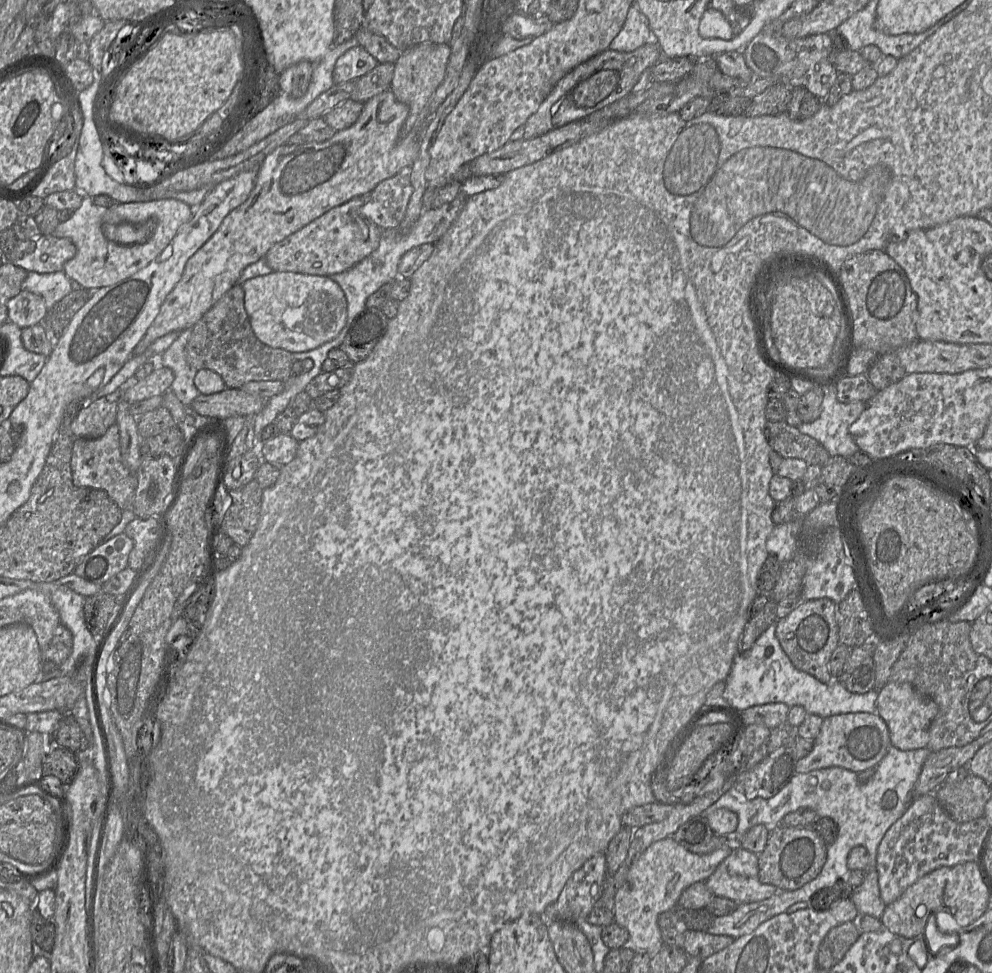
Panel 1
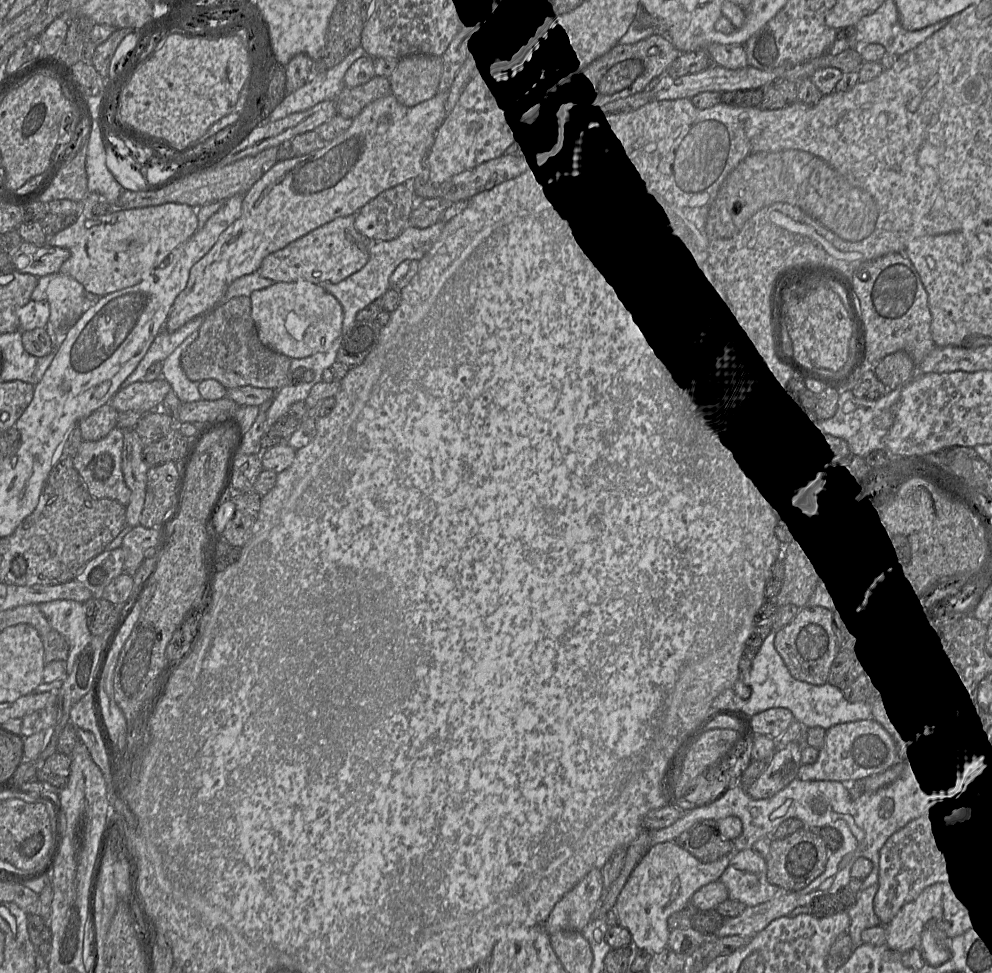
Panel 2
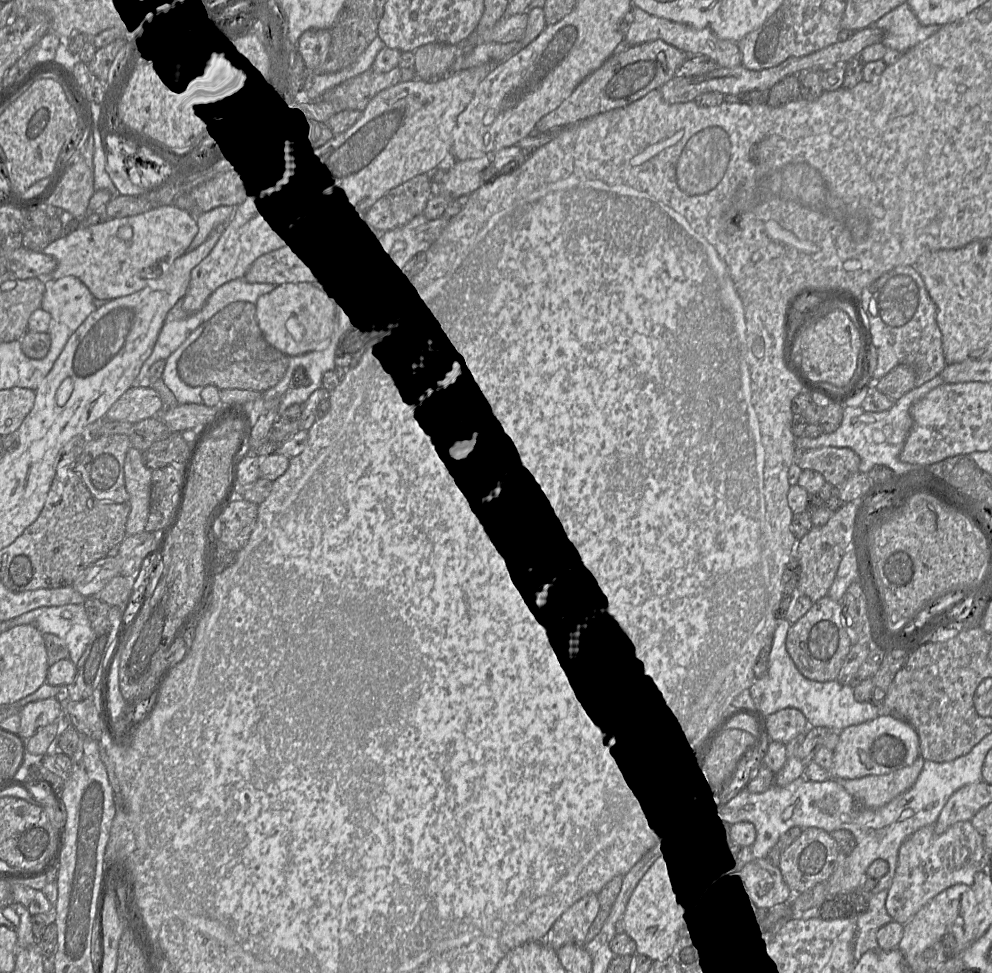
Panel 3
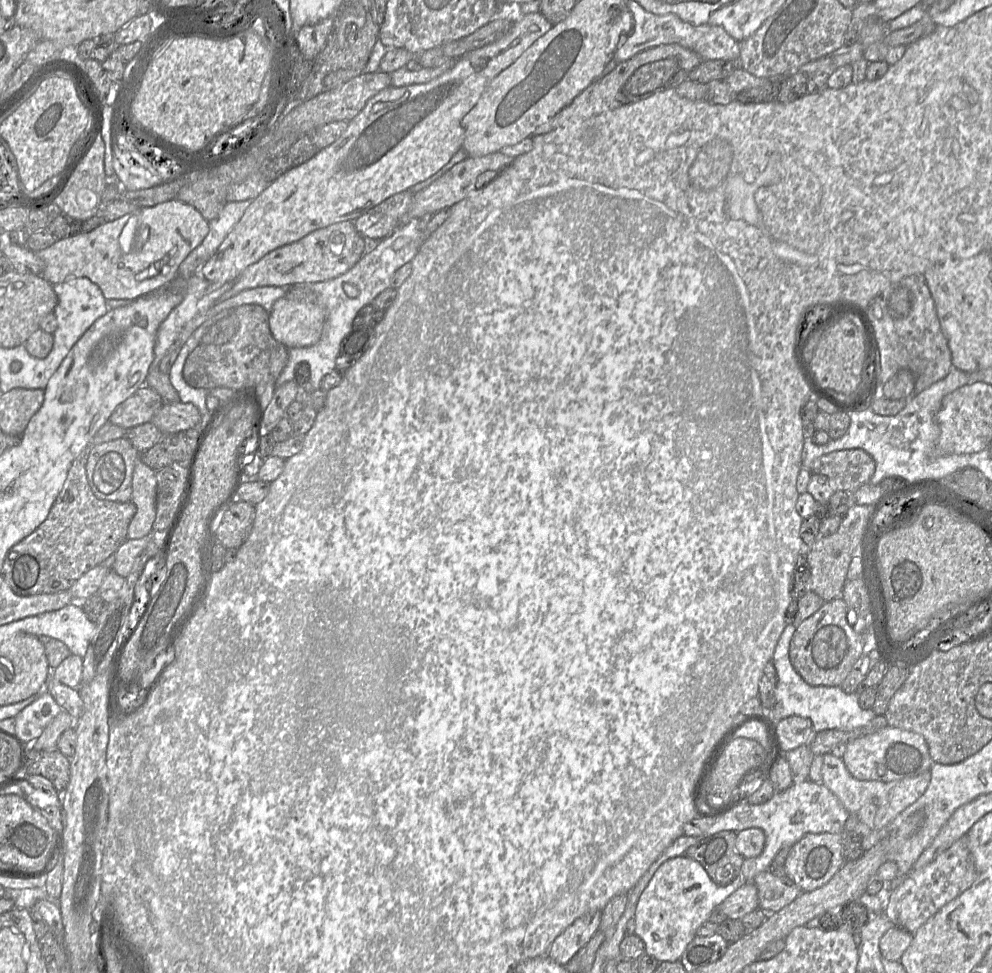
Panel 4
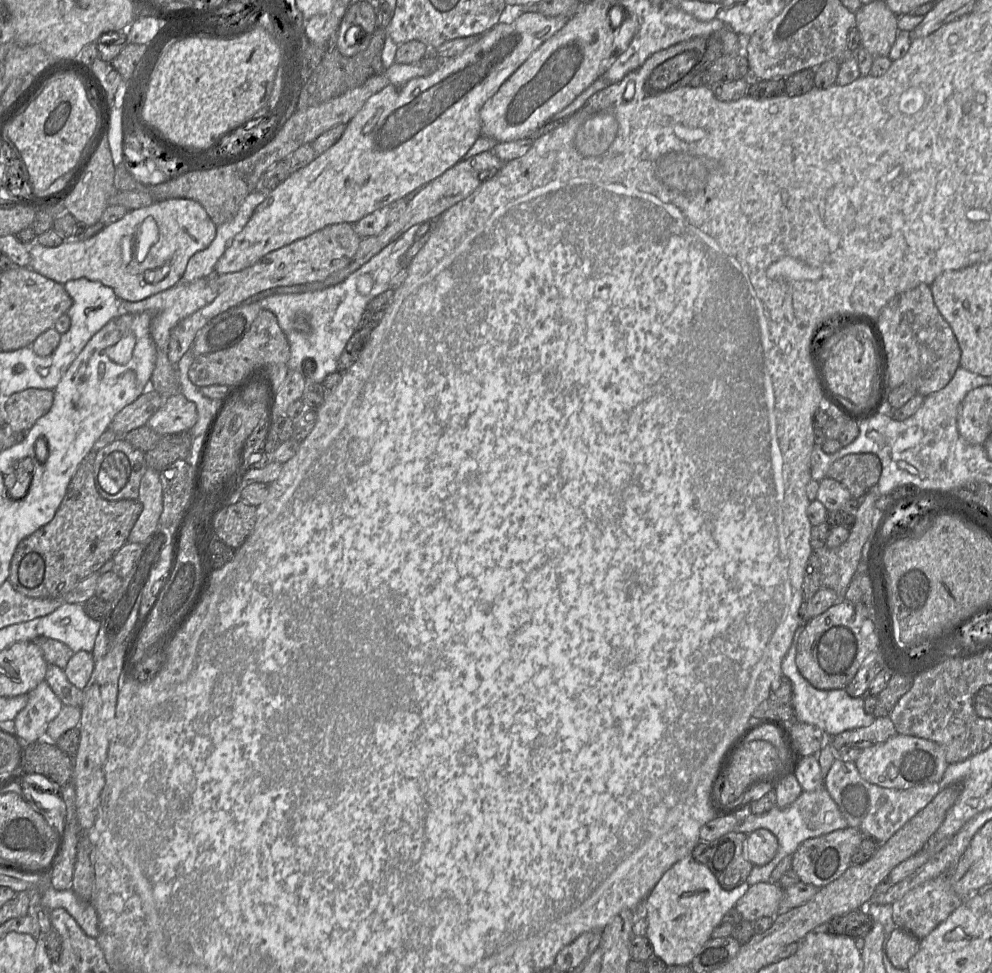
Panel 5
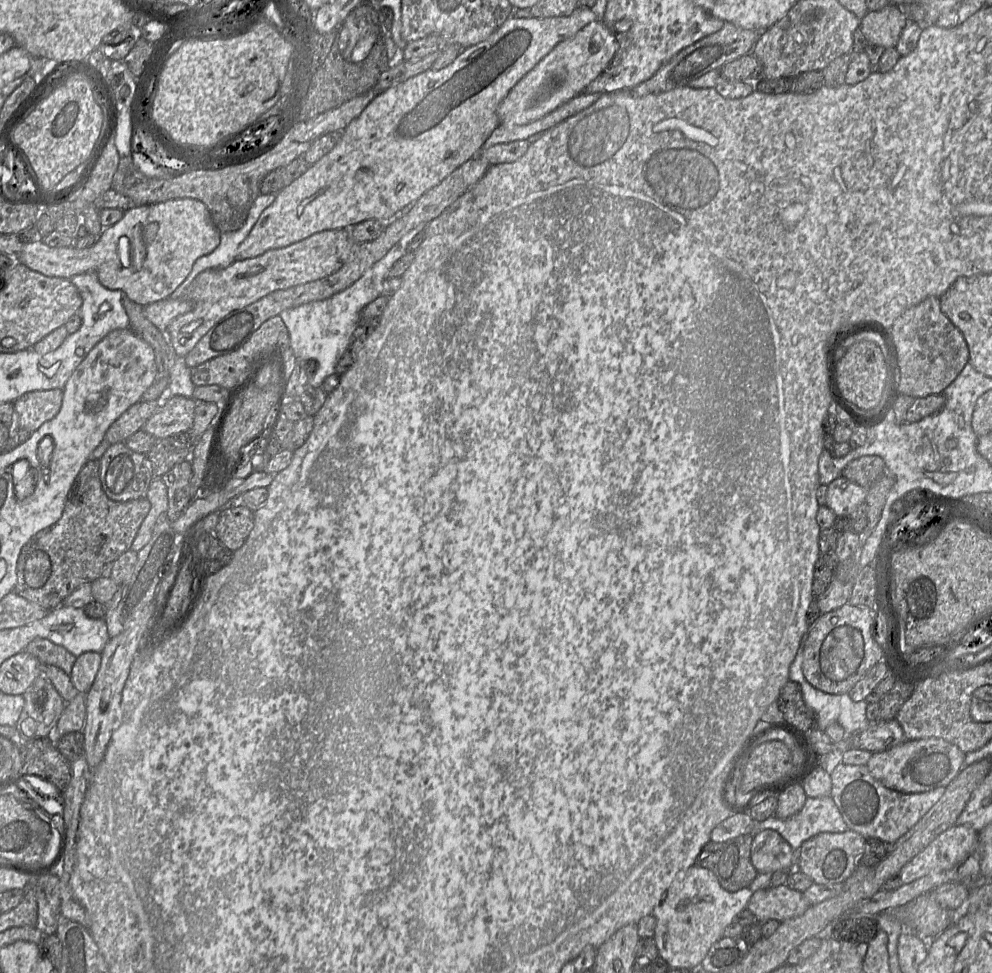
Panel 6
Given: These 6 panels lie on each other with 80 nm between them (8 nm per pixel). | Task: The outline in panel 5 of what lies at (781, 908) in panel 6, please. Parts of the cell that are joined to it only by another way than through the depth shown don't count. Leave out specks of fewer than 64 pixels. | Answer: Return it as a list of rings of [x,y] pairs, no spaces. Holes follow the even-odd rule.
[[[757,883],[749,887],[746,894],[735,904],[734,909],[744,920],[754,922],[762,917],[775,917],[784,896],[778,883]]]

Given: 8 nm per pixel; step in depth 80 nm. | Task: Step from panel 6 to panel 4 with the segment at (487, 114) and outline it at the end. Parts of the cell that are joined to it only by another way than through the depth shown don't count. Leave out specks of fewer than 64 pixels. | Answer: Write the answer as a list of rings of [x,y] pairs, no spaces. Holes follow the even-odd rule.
[[[541,12],[524,14],[499,40],[461,56],[448,71],[433,80],[401,87],[389,86],[371,97],[335,142],[308,161],[289,169],[251,201],[215,254],[200,268],[199,274],[213,286],[234,281],[248,266],[269,252],[296,242],[317,229],[342,221],[354,221],[388,197],[434,175],[462,149],[465,130],[461,121],[487,86],[552,26]]]

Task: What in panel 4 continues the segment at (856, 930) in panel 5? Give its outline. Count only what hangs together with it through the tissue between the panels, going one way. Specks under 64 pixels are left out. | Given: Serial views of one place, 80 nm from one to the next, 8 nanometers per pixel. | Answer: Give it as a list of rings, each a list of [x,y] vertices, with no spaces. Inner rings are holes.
[[[853,900],[815,917],[807,926],[823,931],[856,931],[868,922],[868,918],[867,907],[860,900]]]

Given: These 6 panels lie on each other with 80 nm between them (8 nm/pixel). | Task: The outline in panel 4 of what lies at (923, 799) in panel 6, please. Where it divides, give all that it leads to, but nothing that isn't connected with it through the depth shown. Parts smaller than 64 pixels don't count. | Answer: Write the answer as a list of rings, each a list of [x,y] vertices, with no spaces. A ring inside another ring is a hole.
[[[831,753],[823,755],[822,776],[823,784],[839,799],[849,814],[857,816],[873,830],[884,830],[902,811],[924,794],[930,782],[929,771],[892,782],[861,781],[851,775],[841,758]]]

